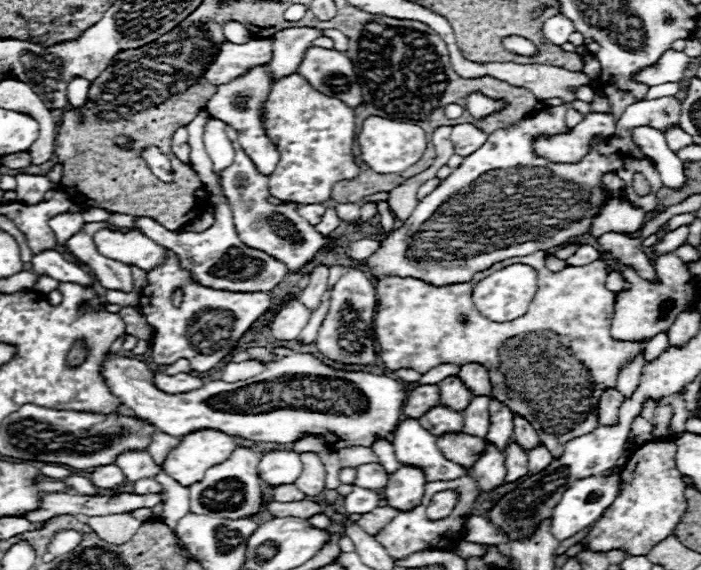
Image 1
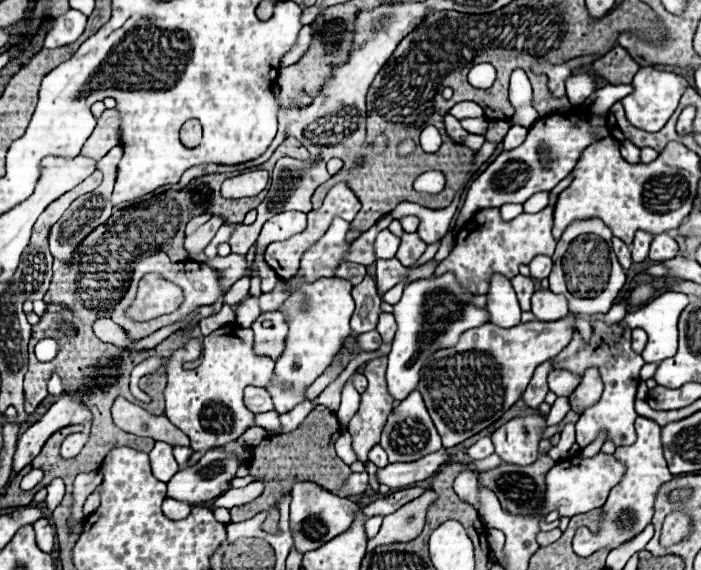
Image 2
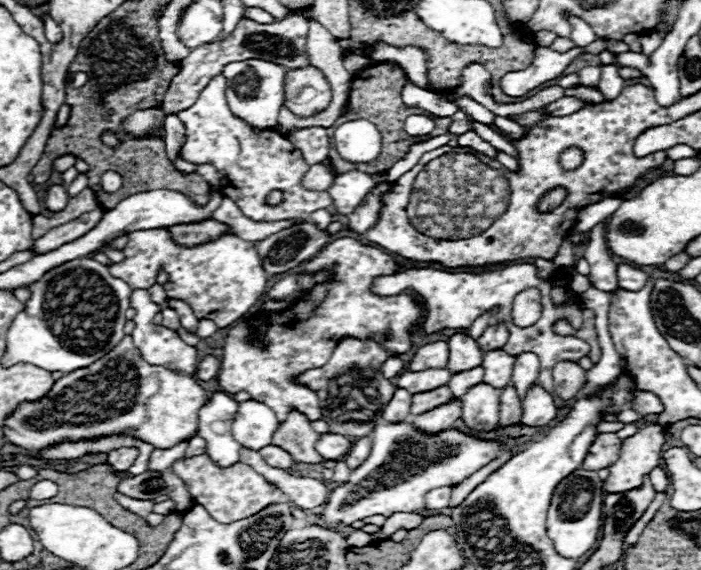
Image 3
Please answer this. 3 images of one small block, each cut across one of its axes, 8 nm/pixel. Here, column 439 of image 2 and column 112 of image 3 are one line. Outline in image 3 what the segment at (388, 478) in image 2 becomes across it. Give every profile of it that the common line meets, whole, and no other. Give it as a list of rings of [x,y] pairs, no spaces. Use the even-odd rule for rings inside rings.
[[[118,448],[114,452],[108,454],[108,466],[114,470],[114,472],[128,472],[128,468],[134,464],[136,460],[136,450],[134,448]]]

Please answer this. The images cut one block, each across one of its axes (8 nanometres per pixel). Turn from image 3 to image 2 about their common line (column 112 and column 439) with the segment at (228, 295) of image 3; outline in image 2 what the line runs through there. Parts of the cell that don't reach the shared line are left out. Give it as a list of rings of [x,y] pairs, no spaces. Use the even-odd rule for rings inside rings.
[[[546,206],[536,214],[520,214],[510,222],[500,220],[500,208],[484,208],[456,236],[456,244],[446,260],[442,260],[432,276],[440,276],[440,272],[456,272],[456,280],[468,288],[472,294],[488,292],[488,278],[498,272],[506,278],[518,274],[520,264],[530,264],[530,260],[538,254],[552,256],[556,248],[556,240],[552,238],[552,208]],[[452,256],[458,260],[452,262]]]

